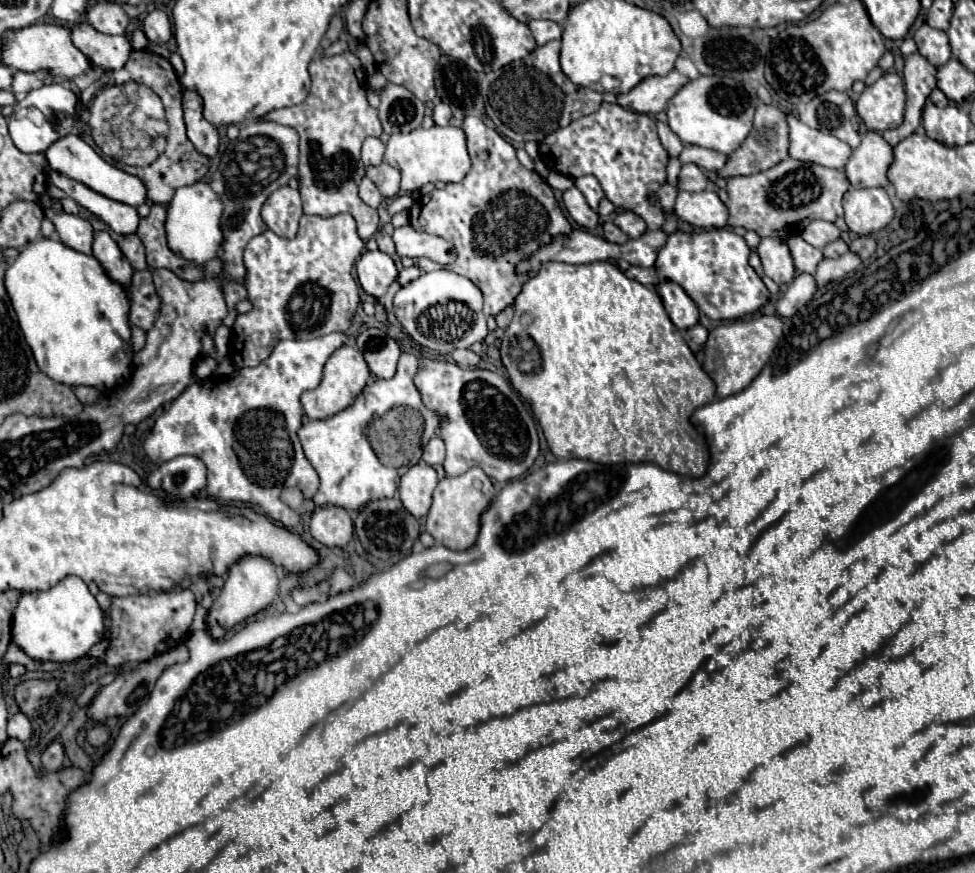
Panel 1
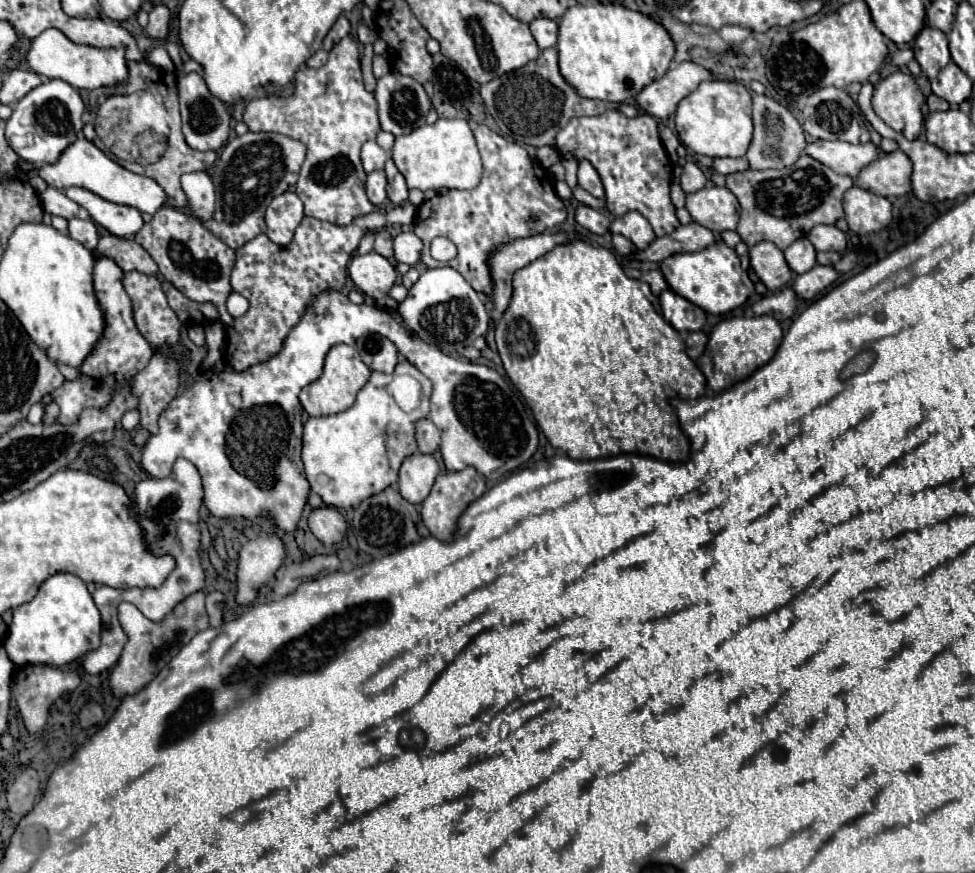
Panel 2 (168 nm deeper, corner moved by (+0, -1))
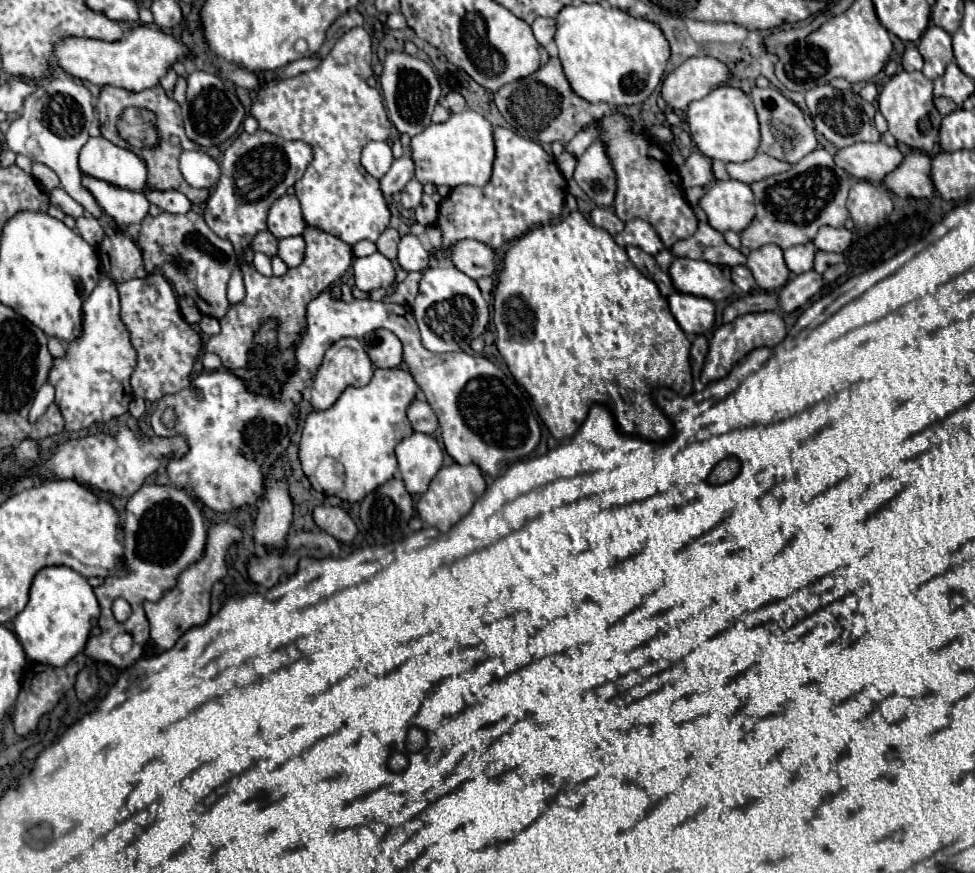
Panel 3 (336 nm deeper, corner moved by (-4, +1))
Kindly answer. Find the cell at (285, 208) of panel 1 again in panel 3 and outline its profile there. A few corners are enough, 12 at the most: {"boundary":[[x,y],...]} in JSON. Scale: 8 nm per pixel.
{"boundary":[[295,194],[269,210],[269,232],[279,240],[303,234],[305,220]]}

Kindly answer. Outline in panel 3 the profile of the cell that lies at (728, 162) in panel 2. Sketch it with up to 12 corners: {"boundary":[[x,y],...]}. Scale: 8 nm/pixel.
{"boundary":[[763,152],[747,162],[729,162],[733,180],[751,184],[789,170]]}

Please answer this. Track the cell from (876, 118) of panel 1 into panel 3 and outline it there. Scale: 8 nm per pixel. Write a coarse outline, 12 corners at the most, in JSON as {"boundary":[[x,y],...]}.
{"boundary":[[901,70],[877,102],[899,142],[933,150],[933,82]]}

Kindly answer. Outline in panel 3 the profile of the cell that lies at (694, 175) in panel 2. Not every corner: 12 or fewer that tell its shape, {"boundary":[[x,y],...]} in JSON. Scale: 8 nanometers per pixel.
{"boundary":[[693,152],[679,170],[683,188],[705,188],[713,180],[711,162]]}

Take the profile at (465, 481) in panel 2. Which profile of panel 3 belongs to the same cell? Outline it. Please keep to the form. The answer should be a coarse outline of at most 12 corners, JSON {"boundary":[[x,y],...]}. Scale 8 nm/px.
{"boundary":[[477,464],[443,466],[417,502],[449,532],[485,492]]}

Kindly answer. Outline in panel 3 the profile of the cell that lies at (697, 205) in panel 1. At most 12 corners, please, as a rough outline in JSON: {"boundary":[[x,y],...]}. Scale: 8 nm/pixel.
{"boundary":[[717,180],[699,206],[719,232],[741,232],[755,216],[753,192]]}

